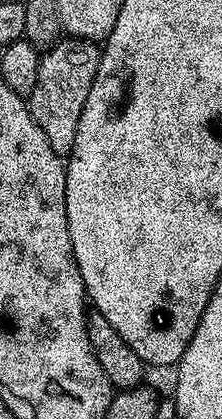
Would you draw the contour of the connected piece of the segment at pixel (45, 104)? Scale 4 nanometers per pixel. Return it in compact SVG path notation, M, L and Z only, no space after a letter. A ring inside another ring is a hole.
M63 36L39 59L37 84L29 95L29 109L37 128L49 139L49 148L61 156L70 155L73 140L77 140L77 123L81 121L85 100L89 100L93 76L97 76L100 53L100 47L94 42Z

